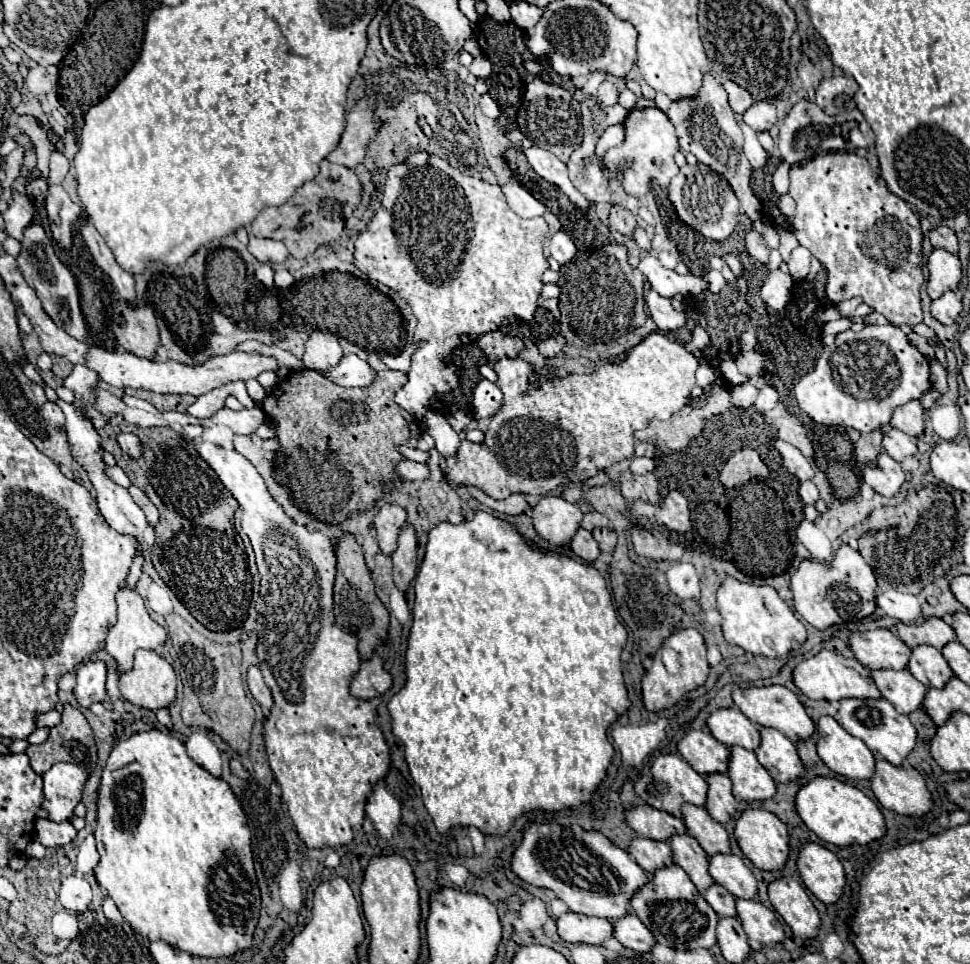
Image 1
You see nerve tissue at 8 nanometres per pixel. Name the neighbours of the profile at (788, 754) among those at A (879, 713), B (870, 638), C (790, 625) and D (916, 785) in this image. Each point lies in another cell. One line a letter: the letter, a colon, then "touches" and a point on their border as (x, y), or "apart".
A: apart
B: apart
C: apart
D: apart

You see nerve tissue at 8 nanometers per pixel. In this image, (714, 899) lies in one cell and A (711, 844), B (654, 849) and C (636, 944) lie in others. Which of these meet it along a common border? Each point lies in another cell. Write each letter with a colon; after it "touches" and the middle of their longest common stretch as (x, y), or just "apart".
A: apart
B: apart
C: apart

